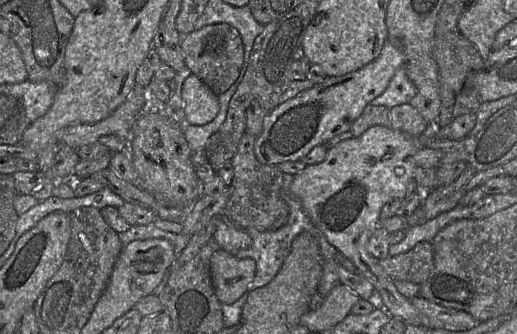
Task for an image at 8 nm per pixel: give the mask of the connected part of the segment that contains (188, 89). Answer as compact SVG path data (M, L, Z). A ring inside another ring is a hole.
M194 74L183 82L181 97L187 124L205 125L219 112L218 96Z

